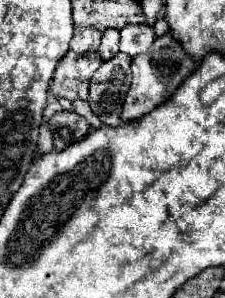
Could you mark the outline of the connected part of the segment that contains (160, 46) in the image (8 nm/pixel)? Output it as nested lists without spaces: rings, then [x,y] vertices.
[[[168,33],[164,37],[158,37],[152,43],[150,51],[136,55],[132,59],[132,85],[130,85],[130,91],[126,93],[126,101],[120,113],[122,123],[134,123],[144,115],[148,115],[154,107],[162,105],[162,101],[166,101],[180,87],[180,83],[196,69],[196,63],[184,53],[180,43],[176,43],[170,37],[172,35]]]

